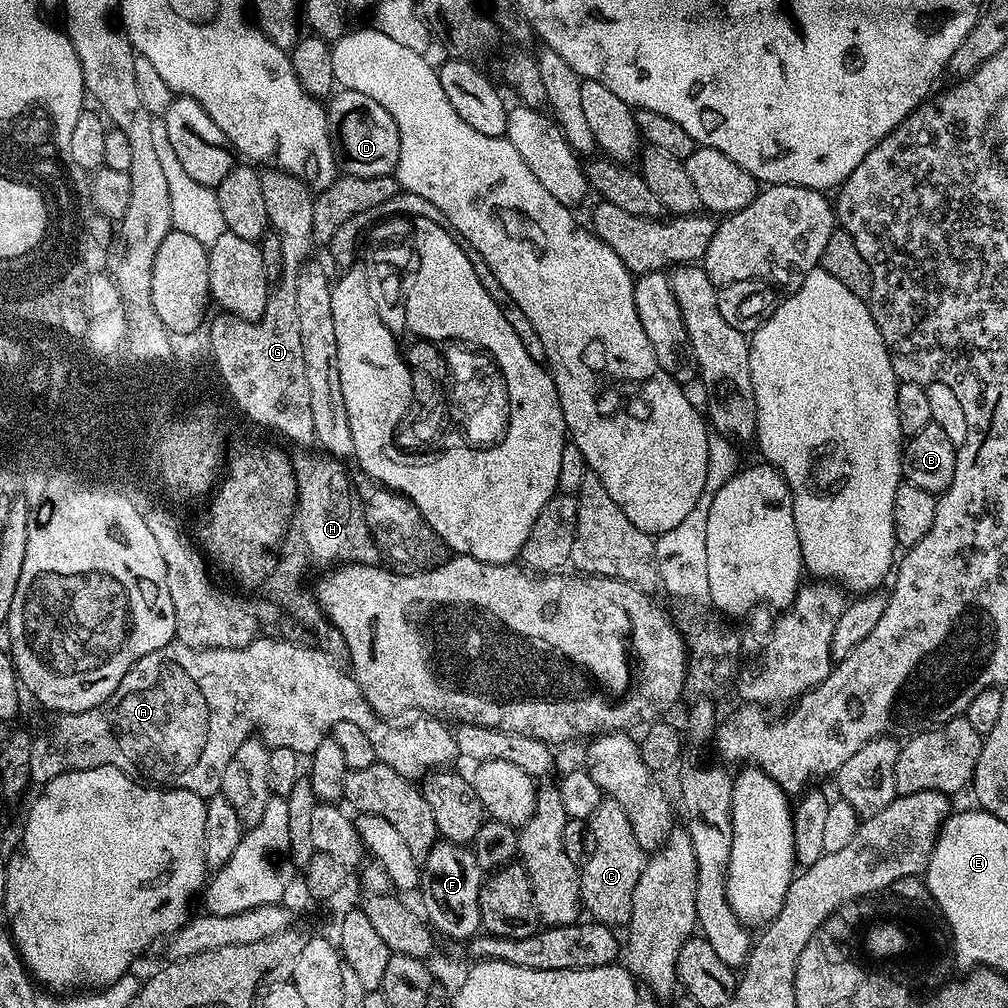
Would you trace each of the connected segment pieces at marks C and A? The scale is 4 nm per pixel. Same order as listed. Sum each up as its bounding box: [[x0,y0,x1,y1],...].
[[580,799,646,926],[30,638,457,798]]

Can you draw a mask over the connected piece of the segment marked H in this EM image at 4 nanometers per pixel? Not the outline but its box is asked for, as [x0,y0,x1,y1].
[266,450,382,625]

